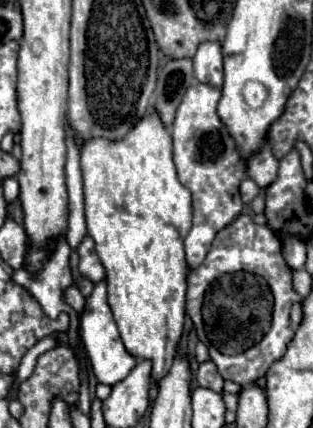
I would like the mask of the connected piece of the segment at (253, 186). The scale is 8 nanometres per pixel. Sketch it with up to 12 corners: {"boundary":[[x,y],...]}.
{"boundary":[[245,177],[241,181],[239,193],[243,203],[251,203],[259,193],[257,183]]}

